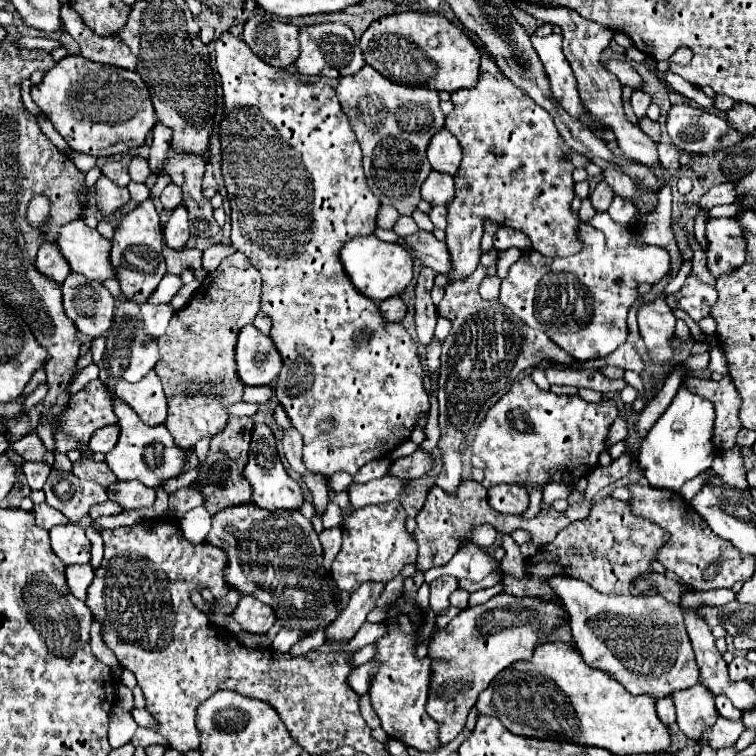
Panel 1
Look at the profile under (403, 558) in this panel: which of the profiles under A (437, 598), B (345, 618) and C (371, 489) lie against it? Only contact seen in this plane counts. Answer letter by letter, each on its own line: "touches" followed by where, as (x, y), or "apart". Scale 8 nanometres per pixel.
A: apart
B: touches (366, 580)
C: touches (367, 505)

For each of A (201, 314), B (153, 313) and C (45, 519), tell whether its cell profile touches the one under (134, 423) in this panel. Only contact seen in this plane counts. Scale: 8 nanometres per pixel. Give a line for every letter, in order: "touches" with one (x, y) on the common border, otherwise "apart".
A: touches (174, 438)
B: apart
C: apart

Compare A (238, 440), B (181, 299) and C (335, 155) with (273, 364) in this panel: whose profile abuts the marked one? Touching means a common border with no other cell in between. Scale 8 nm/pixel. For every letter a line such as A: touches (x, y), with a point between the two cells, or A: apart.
A: apart
B: apart
C: touches (280, 355)

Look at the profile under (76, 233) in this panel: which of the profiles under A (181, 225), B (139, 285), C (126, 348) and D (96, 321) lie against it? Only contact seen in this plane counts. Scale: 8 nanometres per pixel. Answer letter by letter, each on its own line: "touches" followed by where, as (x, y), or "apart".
A: apart
B: touches (110, 260)
C: touches (109, 278)
D: touches (86, 276)

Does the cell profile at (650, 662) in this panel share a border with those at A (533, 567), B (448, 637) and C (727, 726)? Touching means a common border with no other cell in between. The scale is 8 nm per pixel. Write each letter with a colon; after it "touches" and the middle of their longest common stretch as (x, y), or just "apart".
A: touches (585, 582)
B: touches (565, 608)
C: apart

